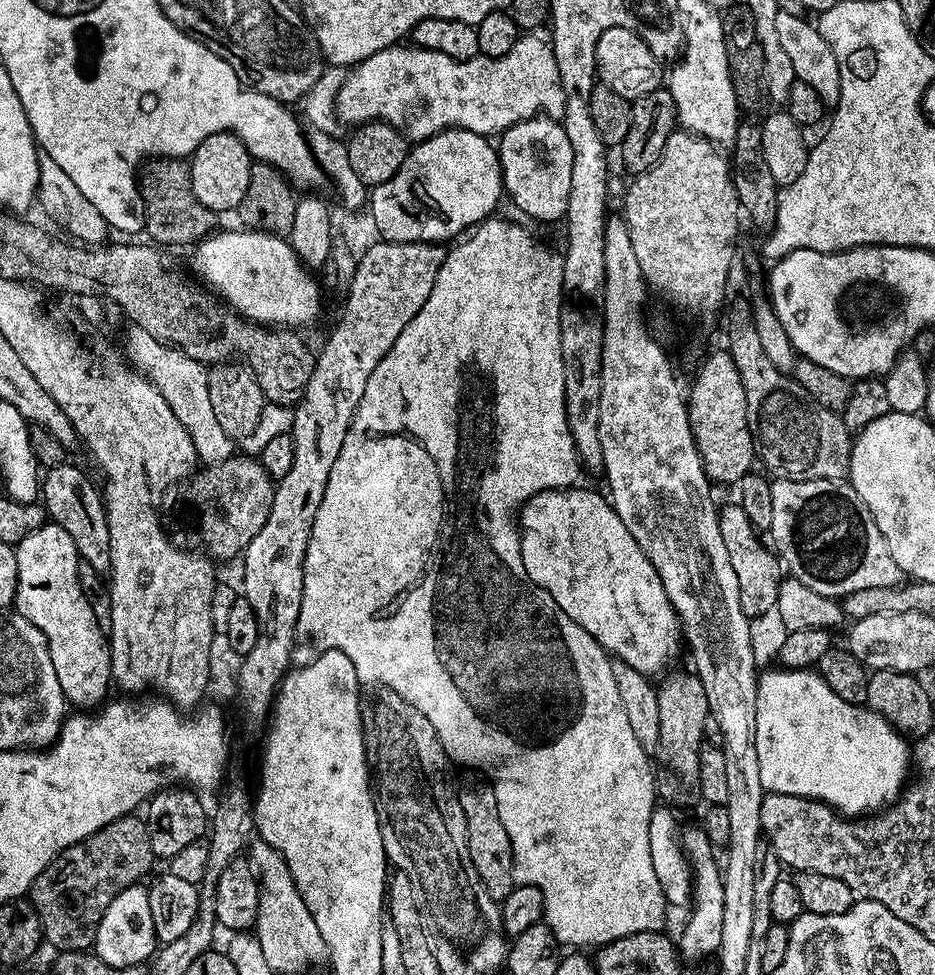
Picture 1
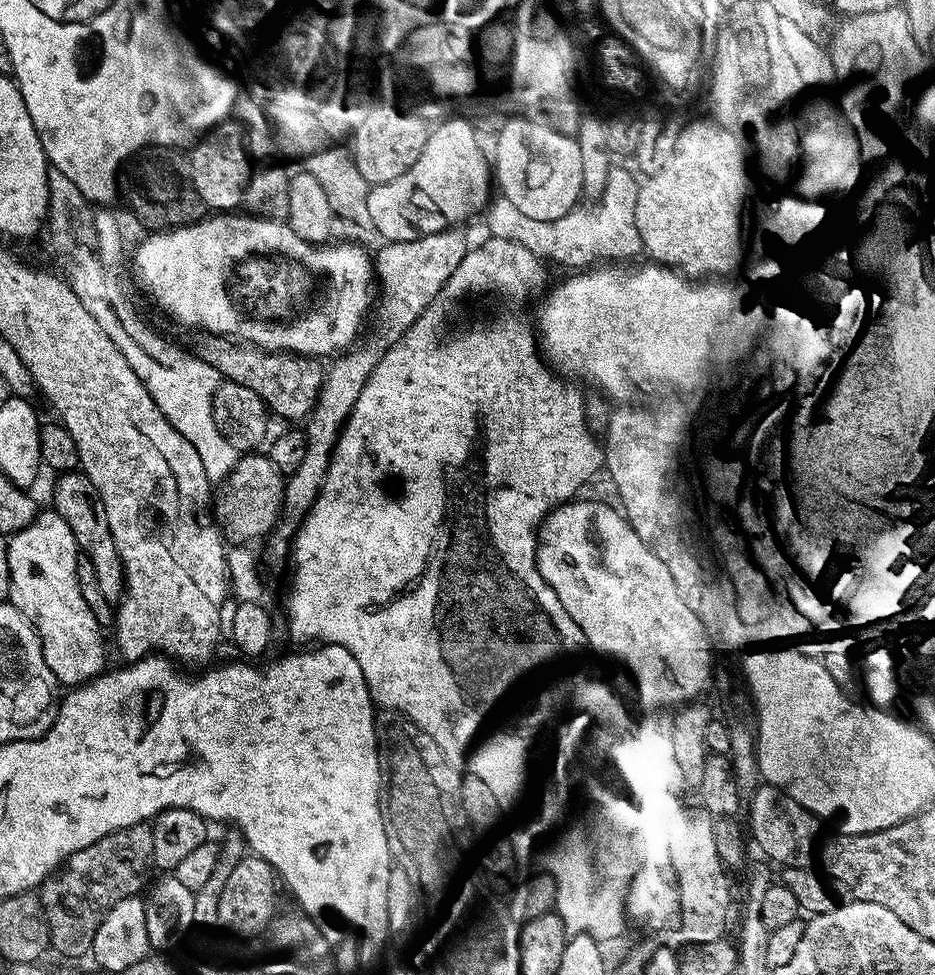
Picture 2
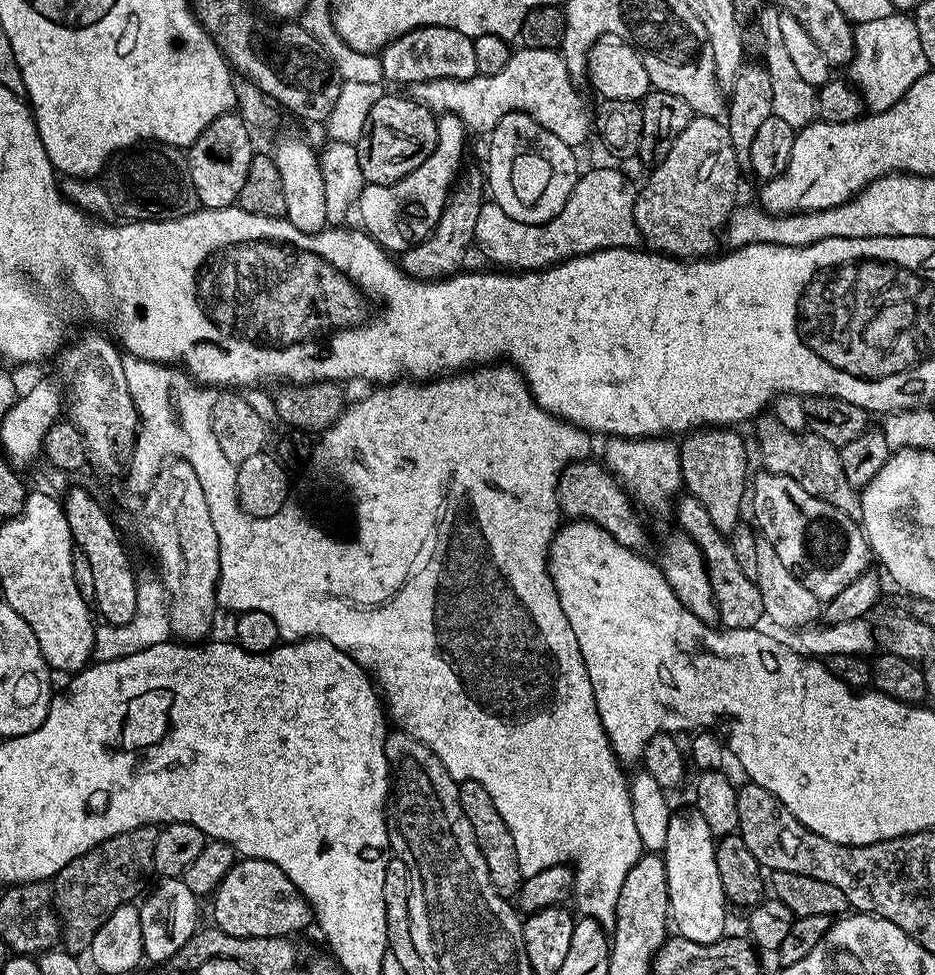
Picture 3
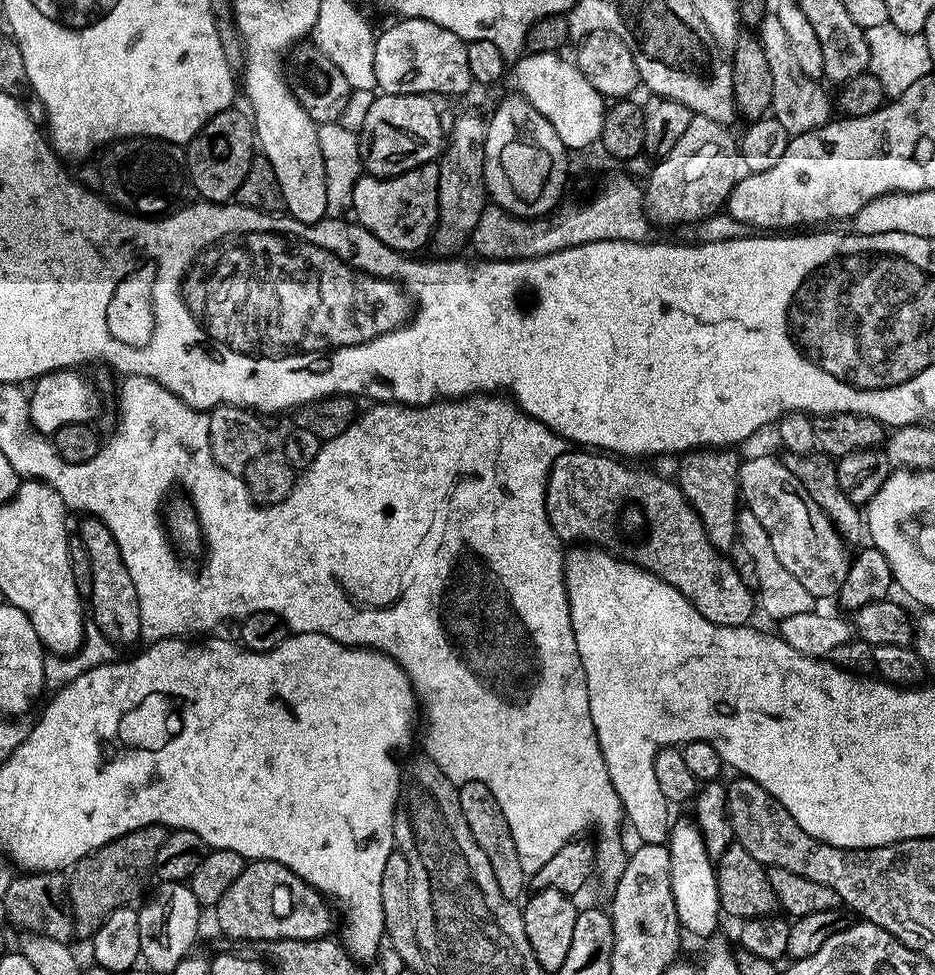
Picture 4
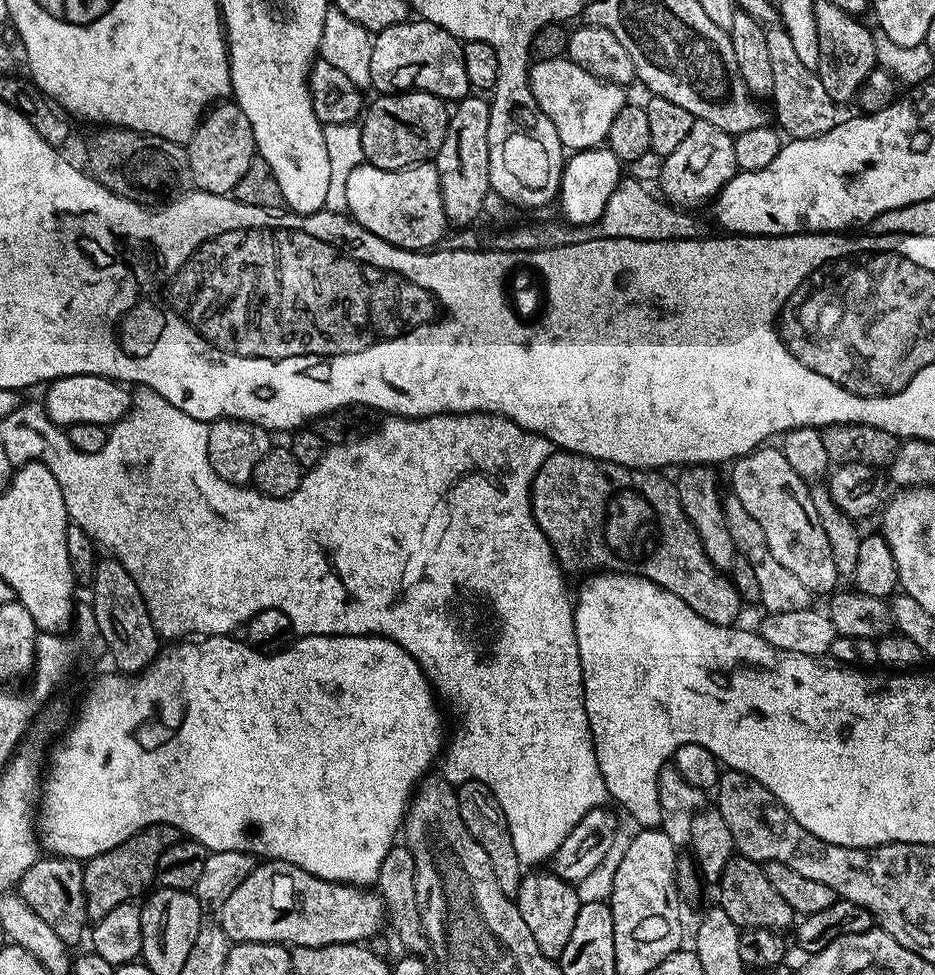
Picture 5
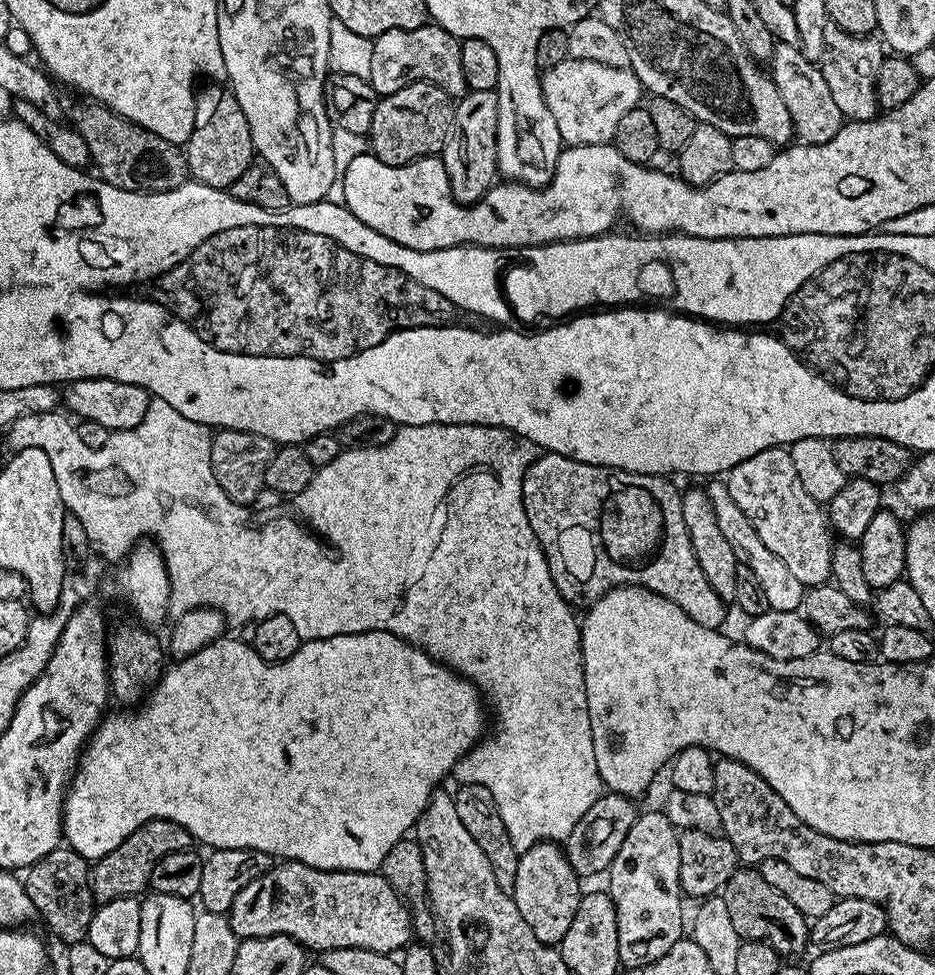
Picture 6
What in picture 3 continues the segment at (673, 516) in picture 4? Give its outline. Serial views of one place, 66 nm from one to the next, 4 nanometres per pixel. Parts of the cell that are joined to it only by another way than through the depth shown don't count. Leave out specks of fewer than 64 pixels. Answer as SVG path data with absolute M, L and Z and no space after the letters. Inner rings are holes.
M586 459L576 464L569 464L560 475L559 511L572 520L592 520L601 528L605 528L620 544L625 544L633 550L643 549L643 544L648 540L648 532L644 529L643 522L636 517L637 505L623 484L603 463L592 463L591 459ZM684 494L675 501L674 513L676 520L684 535L700 547L704 556L704 563L708 566L708 577L714 590L716 599L716 615L719 623L725 629L729 628L755 628L765 619L764 607L762 606L762 594L754 580L746 578L738 561L734 556L734 550L729 544L729 537L710 522L710 514L706 514L706 506L698 502L698 498Z

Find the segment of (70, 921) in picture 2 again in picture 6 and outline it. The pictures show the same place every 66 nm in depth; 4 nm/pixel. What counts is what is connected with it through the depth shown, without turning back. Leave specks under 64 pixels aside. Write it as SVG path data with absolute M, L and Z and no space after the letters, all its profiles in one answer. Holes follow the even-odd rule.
M151 820L138 826L138 830L134 830L134 834L126 838L126 842L122 842L122 846L114 846L110 854L91 865L93 901L105 904L111 900L139 897L149 887L152 871L159 860L166 858L166 854L192 848L193 844L189 832L173 820Z

